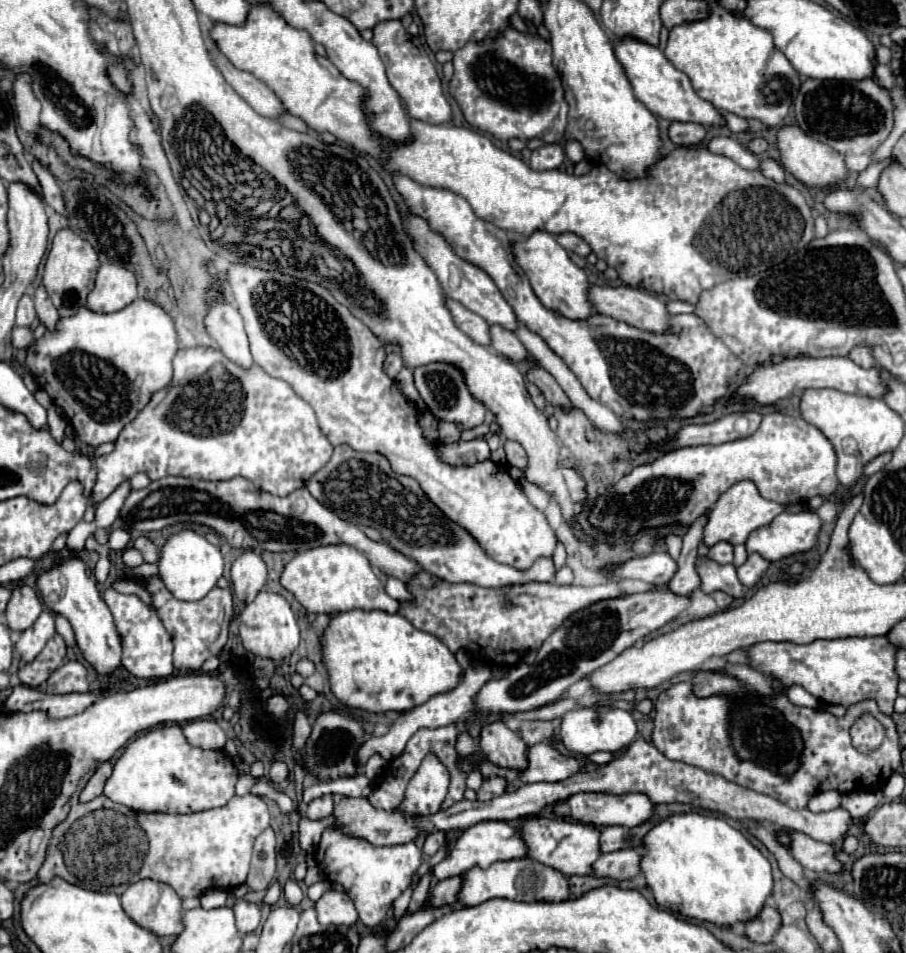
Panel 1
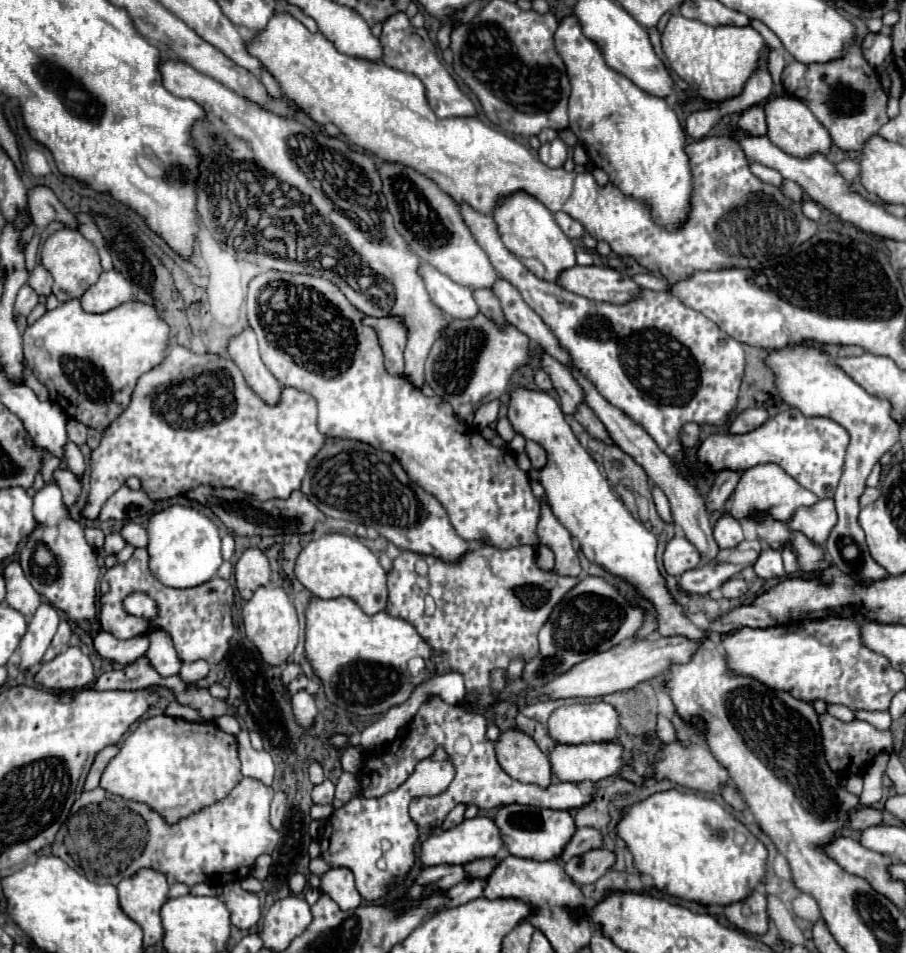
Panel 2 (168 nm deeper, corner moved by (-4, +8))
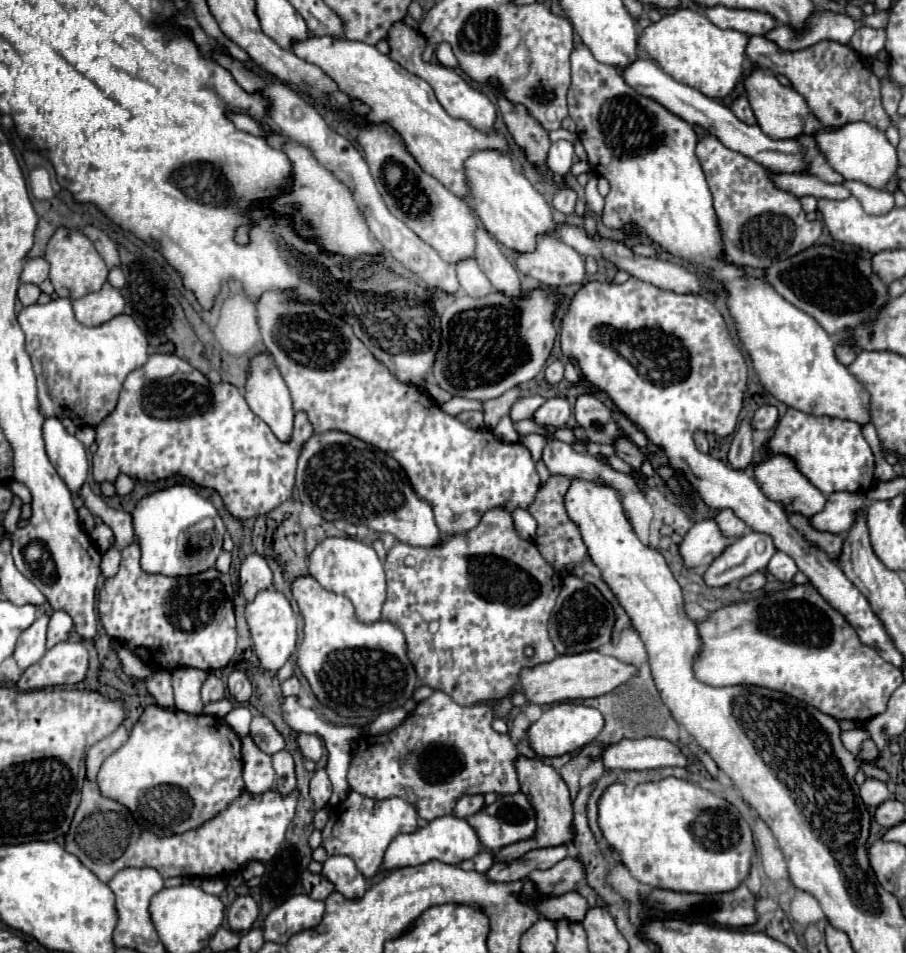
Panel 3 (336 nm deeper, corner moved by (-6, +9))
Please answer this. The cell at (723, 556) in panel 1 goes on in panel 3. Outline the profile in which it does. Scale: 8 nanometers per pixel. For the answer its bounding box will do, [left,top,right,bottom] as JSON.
[716,509,746,537]

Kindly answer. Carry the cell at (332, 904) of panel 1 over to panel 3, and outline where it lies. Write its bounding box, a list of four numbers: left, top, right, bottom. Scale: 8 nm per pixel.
[322,855,366,899]

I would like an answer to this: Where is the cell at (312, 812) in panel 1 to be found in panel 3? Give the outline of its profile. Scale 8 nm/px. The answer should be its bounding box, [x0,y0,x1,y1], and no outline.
[310,769,332,809]

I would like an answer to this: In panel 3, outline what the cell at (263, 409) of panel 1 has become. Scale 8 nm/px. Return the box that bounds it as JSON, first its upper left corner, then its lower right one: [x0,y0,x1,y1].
[92,353,312,519]

